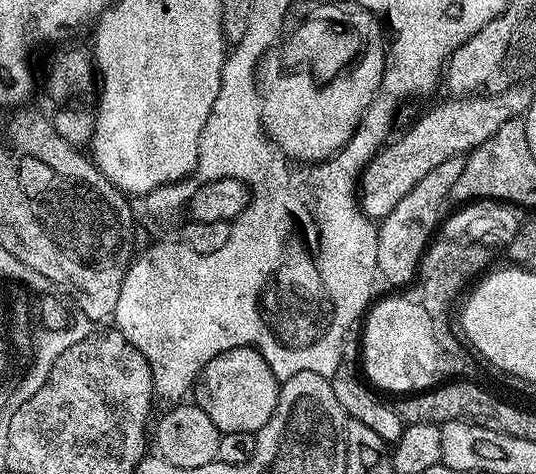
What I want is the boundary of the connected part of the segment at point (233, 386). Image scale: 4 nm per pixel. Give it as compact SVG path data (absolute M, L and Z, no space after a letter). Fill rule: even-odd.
M249 345L233 347L233 351L225 351L203 365L193 386L193 401L205 415L209 415L209 419L213 419L220 434L256 434L269 423L269 415L273 415L277 407L280 384L259 350Z

